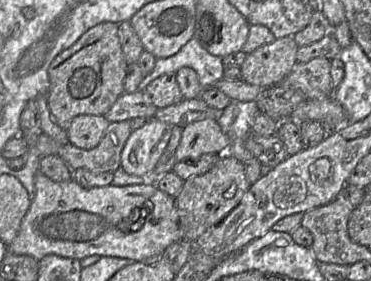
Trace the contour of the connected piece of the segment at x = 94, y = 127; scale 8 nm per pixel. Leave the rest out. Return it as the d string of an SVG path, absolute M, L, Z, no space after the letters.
M78 115L66 130L68 142L81 149L93 149L100 143L109 124L103 115Z

